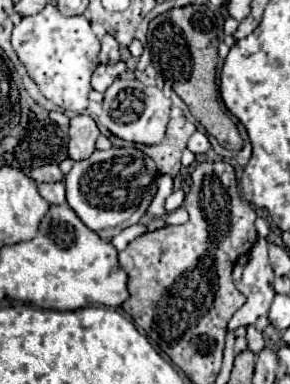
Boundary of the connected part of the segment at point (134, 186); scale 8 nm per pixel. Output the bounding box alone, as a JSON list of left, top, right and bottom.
[65,146,157,240]

